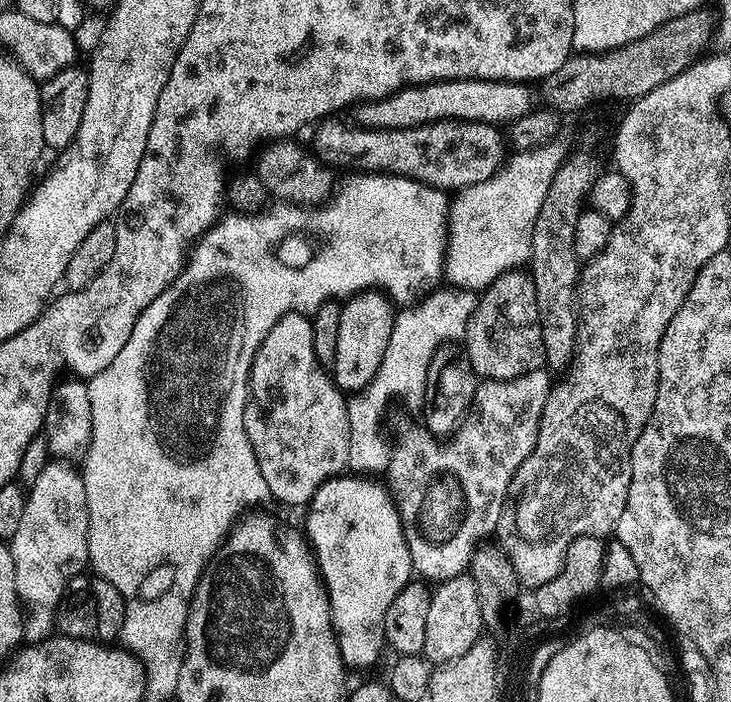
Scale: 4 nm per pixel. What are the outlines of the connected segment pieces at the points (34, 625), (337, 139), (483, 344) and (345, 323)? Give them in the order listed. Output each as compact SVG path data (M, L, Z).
M50 462L46 470L31 481L22 523L10 542L14 558L14 582L26 609L24 640L28 644L37 644L53 635L56 611L69 591L68 583L90 564L86 486L83 475L68 464L71 463Z
M328 118L315 129L314 152L325 165L353 164L356 167L353 169L365 170L370 174L387 172L395 176L411 176L423 184L429 184L431 188L459 190L486 182L486 178L490 178L506 163L506 136L494 124L439 120L417 128L384 131L348 124Z
M527 271L503 272L479 293L463 343L468 344L466 355L480 380L513 380L545 367L546 346L542 342L538 298Z
M376 290L359 293L341 307L338 351L334 357L334 366L330 370L330 376L341 392L359 394L367 388L374 374L378 374L378 366L382 366L382 358L390 342L393 319L393 305Z

